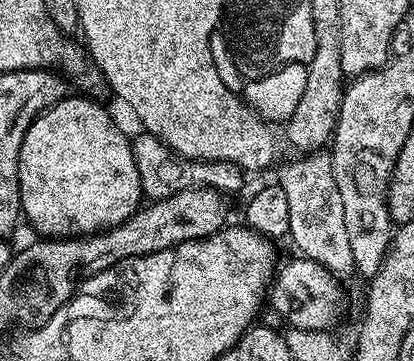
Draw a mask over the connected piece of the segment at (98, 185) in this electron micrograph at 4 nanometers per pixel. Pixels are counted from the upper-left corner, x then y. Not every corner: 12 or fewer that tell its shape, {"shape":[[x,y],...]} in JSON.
{"shape":[[75,93],[20,146],[37,236],[108,231],[145,198],[132,139]]}

